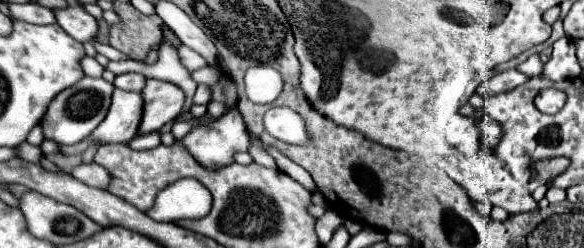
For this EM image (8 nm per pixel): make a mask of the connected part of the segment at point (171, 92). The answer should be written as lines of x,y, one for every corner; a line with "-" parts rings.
147,80
141,90
143,118
137,134
159,131
167,122
181,114
185,106
185,94
175,84
163,80

